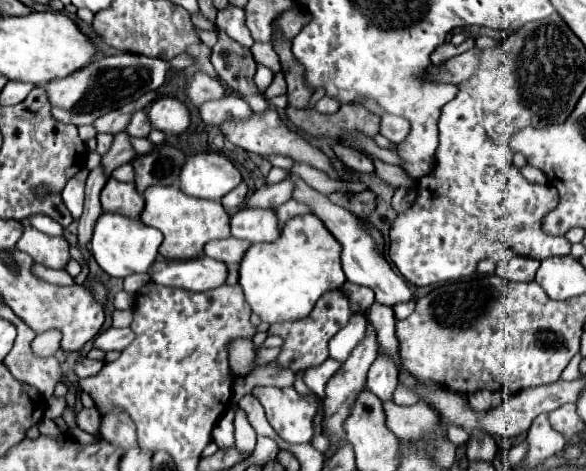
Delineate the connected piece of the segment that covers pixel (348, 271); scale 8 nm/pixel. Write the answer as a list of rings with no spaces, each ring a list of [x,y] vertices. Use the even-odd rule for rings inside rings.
[[[289,173],[289,181],[293,183],[291,199],[295,199],[299,203],[305,203],[325,223],[325,227],[331,231],[331,235],[339,241],[339,245],[341,245],[341,263],[343,263],[343,271],[347,275],[347,281],[373,289],[375,301],[381,303],[381,305],[387,305],[387,307],[393,307],[397,303],[405,303],[405,301],[415,299],[415,295],[409,289],[407,281],[401,275],[393,273],[391,265],[375,251],[375,241],[371,241],[369,233],[363,229],[363,225],[359,223],[359,219],[353,213],[349,213],[347,209],[335,205],[333,201],[329,201],[319,191],[311,189],[299,175]]]

